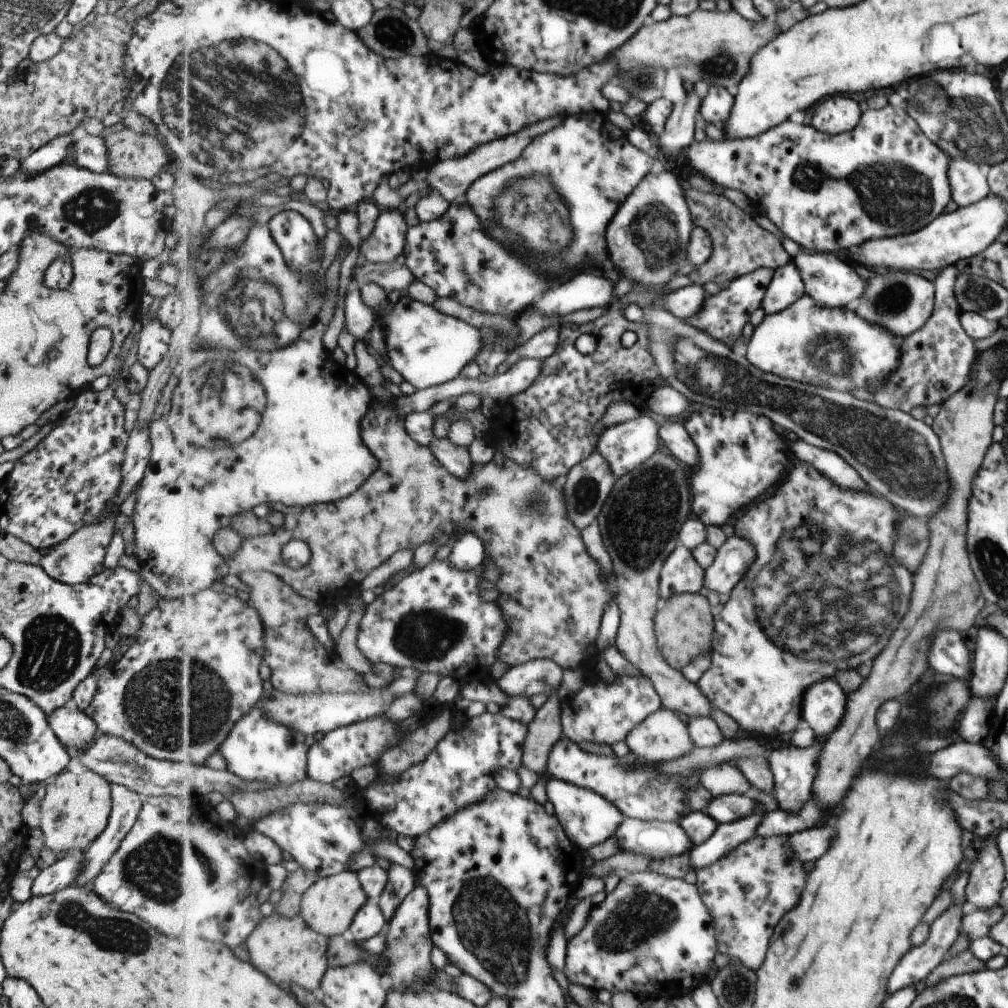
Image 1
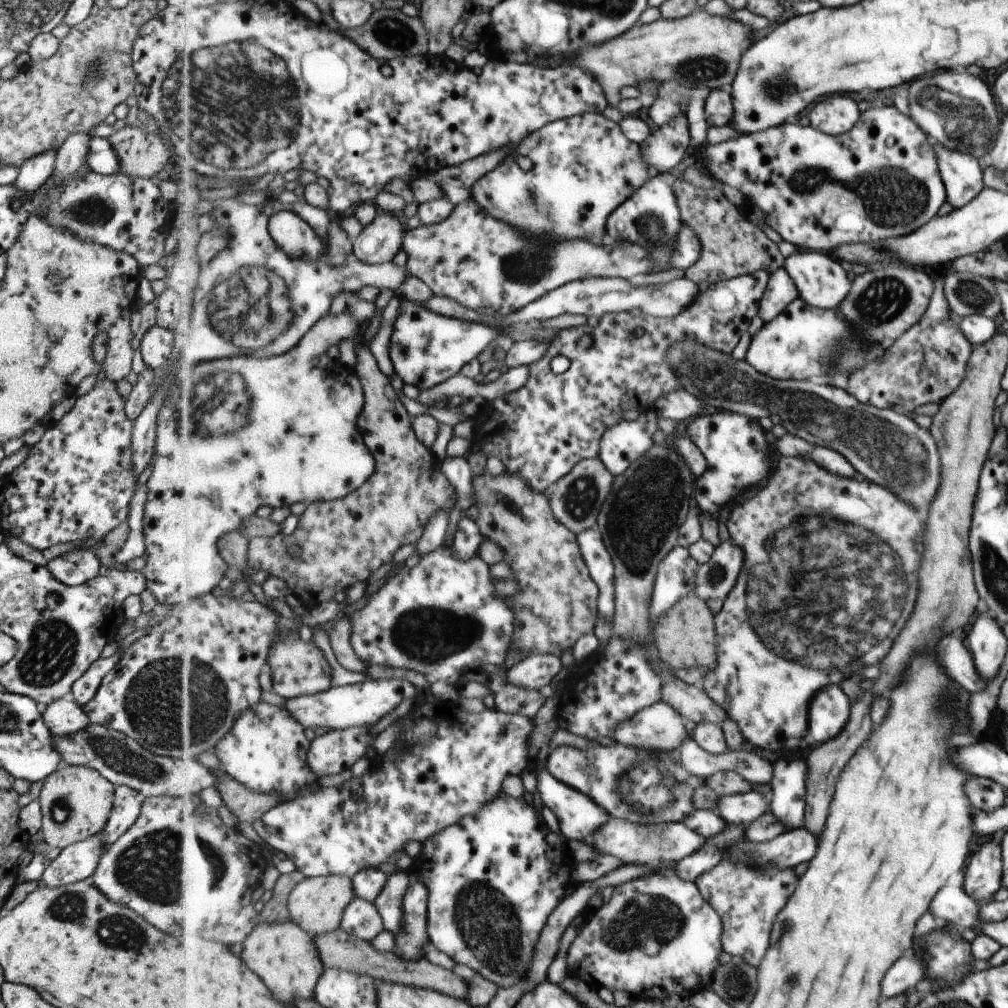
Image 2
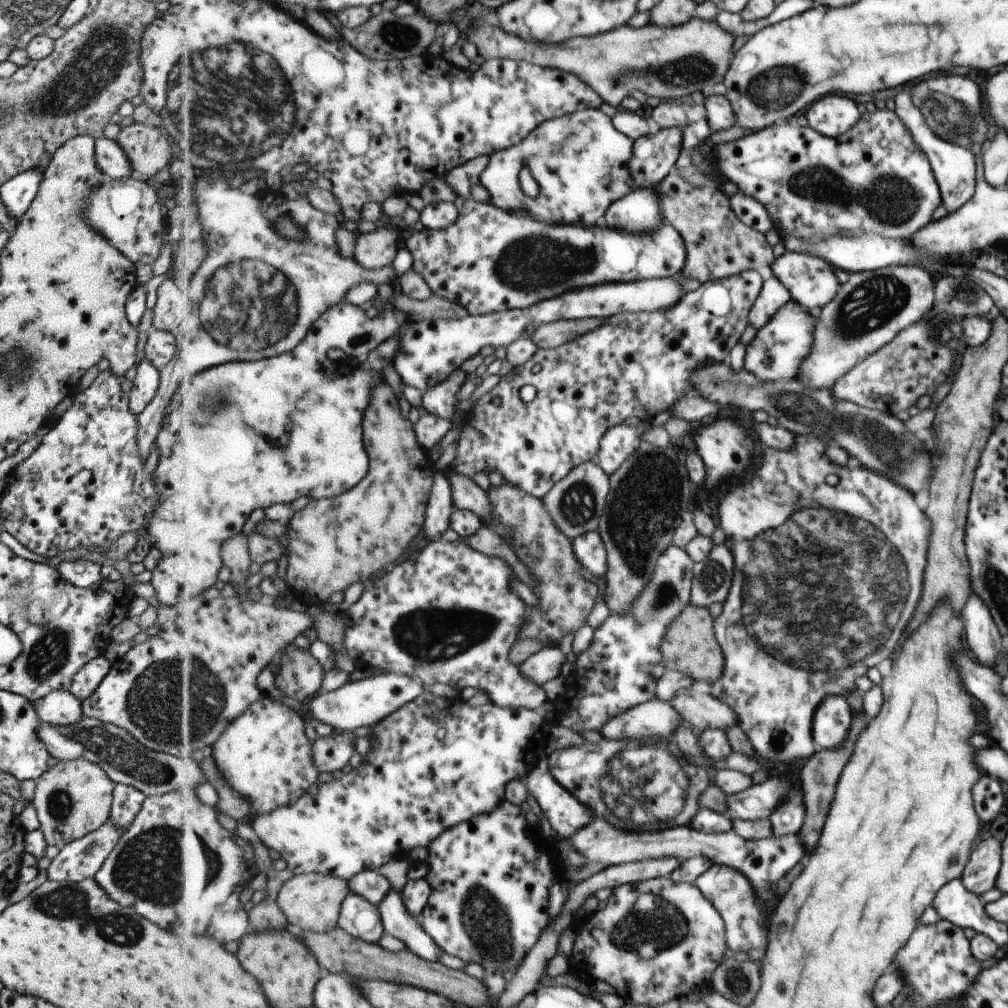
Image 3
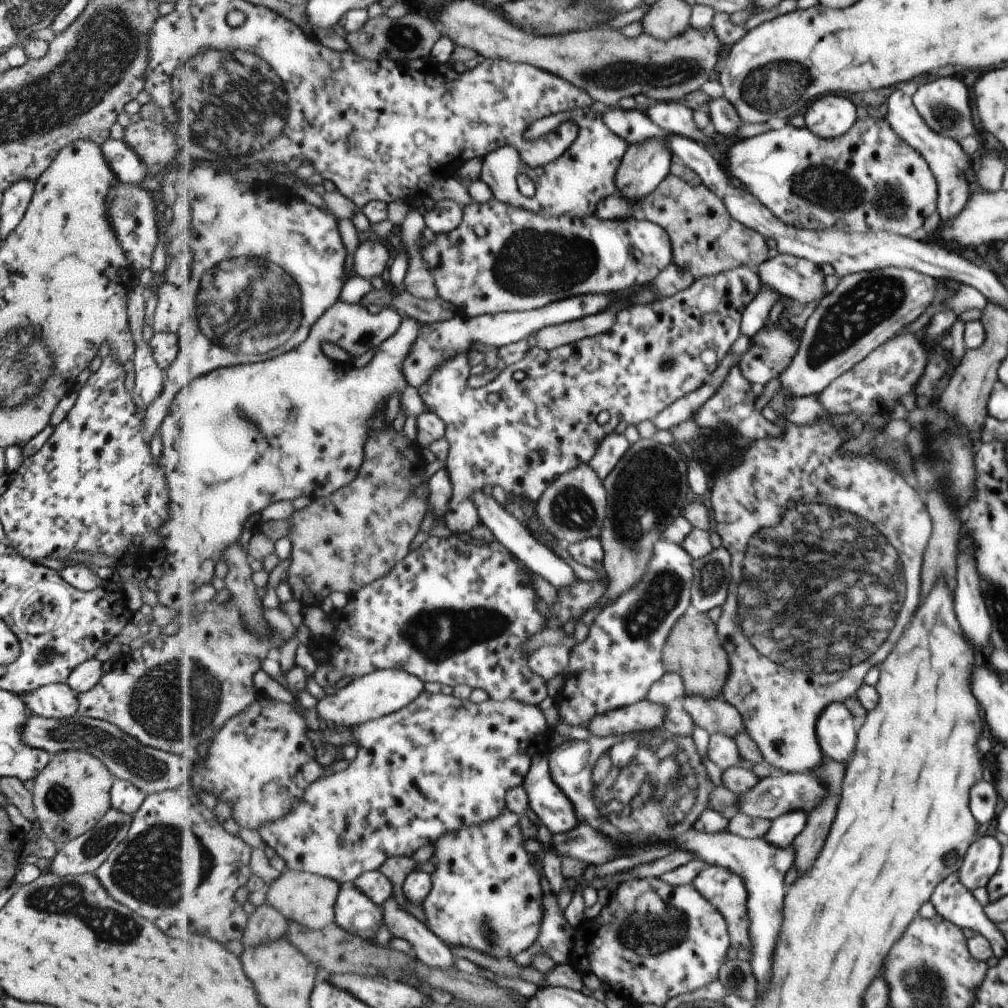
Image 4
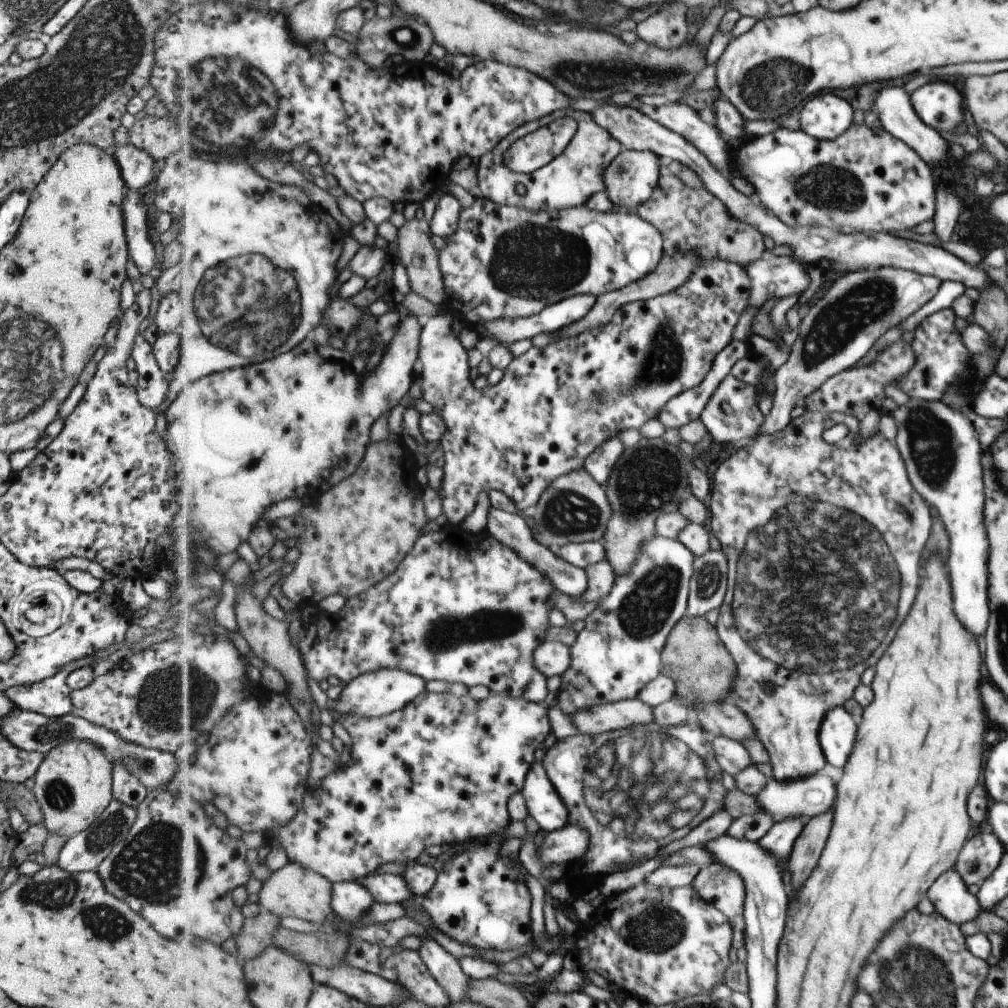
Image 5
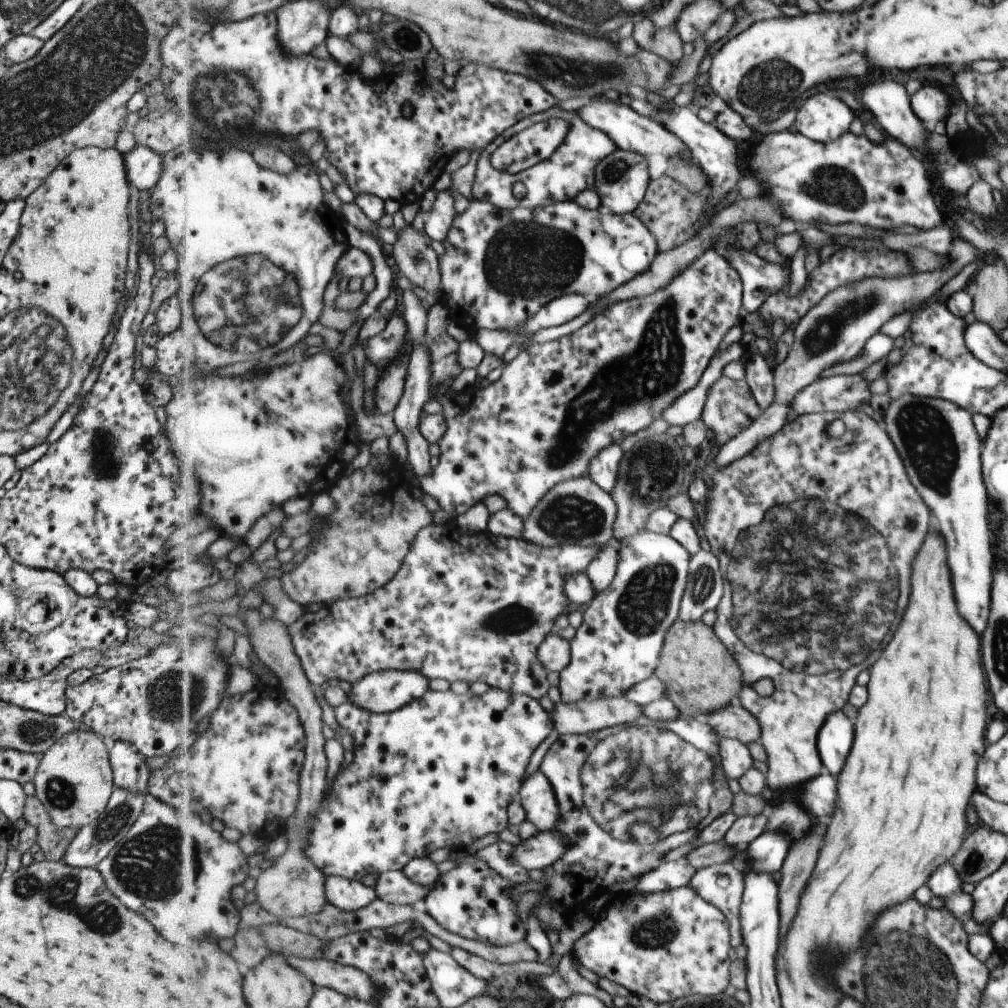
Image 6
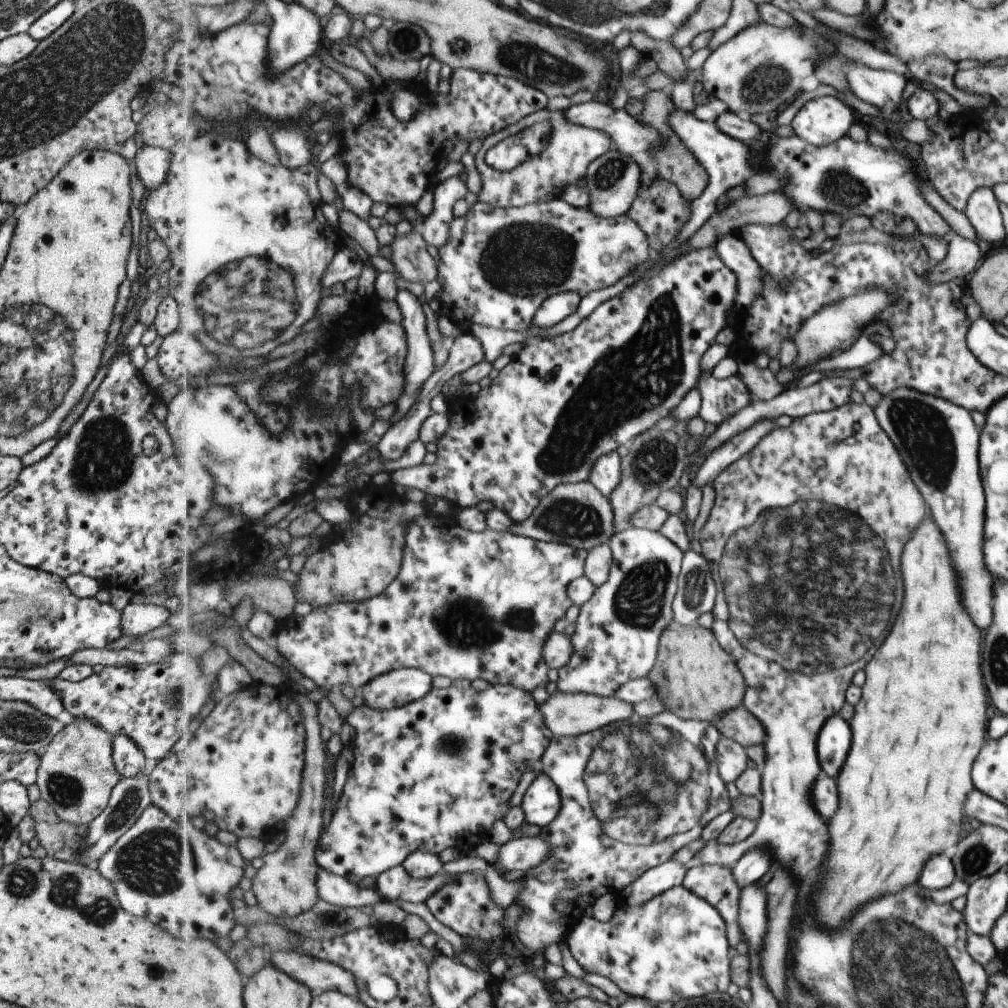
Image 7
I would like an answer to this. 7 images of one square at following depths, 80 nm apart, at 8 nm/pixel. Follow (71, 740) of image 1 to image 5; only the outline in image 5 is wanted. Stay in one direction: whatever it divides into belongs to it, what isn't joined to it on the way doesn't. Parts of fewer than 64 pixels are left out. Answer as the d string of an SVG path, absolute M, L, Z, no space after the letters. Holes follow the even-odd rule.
M92 656L63 665L53 676L41 682L9 687L3 692L18 709L33 711L46 717L60 717L72 709L66 676L75 667L89 664L93 664Z

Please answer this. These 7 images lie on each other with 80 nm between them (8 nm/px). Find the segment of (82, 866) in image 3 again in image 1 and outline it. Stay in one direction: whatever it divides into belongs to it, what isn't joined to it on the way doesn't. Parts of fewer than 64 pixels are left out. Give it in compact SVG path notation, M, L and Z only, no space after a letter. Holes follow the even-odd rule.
M83 850L77 851L79 859L76 859L71 852L67 852L65 856L55 860L51 866L39 871L30 887L30 895L54 894L74 883L79 870L81 870L81 860L83 860Z

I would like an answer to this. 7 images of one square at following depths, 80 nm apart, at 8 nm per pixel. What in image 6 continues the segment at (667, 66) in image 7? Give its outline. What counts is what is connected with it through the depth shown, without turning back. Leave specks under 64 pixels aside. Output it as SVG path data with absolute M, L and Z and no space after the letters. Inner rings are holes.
M649 17L636 22L633 25L633 36L639 43L640 48L652 50L658 55L670 60L676 67L683 58L683 43L678 22L671 27L659 28Z

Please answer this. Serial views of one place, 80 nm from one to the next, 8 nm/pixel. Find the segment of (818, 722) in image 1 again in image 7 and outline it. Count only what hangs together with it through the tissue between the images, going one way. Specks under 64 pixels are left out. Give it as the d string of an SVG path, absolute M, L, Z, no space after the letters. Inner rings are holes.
M839 715L832 716L818 736L818 753L821 766L833 778L839 776L851 742L849 724Z

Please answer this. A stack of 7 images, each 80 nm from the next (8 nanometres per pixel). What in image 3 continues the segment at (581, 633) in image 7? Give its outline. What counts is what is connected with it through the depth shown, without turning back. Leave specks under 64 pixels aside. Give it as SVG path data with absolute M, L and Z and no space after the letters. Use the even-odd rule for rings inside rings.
M675 544L664 551L657 561L656 574L652 582L648 584L644 592L634 605L634 611L627 616L611 614L603 624L594 631L591 646L583 652L576 661L575 671L579 676L576 696L570 699L569 709L565 715L558 718L558 722L564 727L581 733L585 730L599 732L611 719L623 715L632 708L639 707L643 703L655 700L657 687L661 678L668 670L664 655L661 652L661 643L667 635L669 625L673 619L681 614L687 603L692 600L692 584L694 581L694 568L696 563L689 556L687 548L681 548Z

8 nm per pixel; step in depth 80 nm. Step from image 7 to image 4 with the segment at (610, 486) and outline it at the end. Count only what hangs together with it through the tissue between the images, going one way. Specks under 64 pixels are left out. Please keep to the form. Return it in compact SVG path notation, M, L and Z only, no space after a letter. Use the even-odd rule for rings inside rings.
M613 431L600 444L600 447L596 450L596 455L590 460L589 464L605 480L632 446L633 444L629 442L629 438L624 433Z

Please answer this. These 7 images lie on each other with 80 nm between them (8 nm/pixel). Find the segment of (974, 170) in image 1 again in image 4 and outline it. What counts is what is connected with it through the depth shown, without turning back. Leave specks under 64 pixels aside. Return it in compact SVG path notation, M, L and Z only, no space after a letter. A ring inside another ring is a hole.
M893 92L885 100L887 103L887 113L884 119L889 123L897 136L901 137L908 145L912 146L929 163L929 168L934 172L937 181L937 214L940 216L940 222L949 220L959 214L960 208L967 202L970 196L965 172L967 168L975 167L969 157L957 141L937 134L924 121L920 113L916 112L912 100L905 94Z

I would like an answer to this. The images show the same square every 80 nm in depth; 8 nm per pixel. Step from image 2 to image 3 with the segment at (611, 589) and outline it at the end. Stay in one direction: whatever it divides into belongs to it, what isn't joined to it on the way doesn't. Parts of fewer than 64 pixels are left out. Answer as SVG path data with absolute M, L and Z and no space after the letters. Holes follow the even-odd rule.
M600 530L591 531L587 534L578 536L573 540L574 551L578 556L578 559L581 561L581 564L589 572L591 572L596 577L604 579L606 583L606 576L608 575L609 565L608 565L608 552L602 539Z

